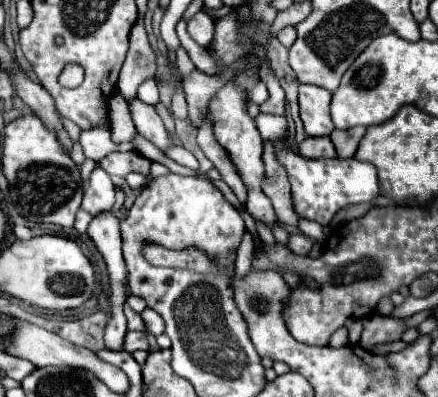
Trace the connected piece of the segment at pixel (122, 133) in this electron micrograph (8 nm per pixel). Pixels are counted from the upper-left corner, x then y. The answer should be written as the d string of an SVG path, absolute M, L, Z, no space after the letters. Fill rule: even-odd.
M119 89L114 91L109 103L110 122L111 122L111 138L113 143L120 144L133 139L137 130L133 125L128 105L122 97Z

